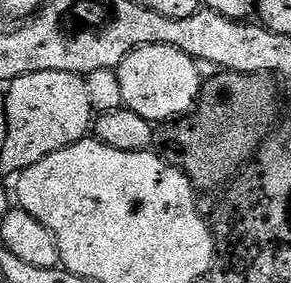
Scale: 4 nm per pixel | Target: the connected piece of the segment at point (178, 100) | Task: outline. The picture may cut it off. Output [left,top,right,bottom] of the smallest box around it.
[115,47,202,123]

